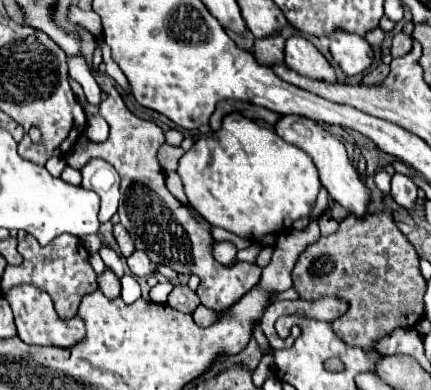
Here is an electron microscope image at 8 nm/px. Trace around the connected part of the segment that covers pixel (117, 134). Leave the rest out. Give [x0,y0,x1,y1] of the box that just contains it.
[65,75,261,311]

